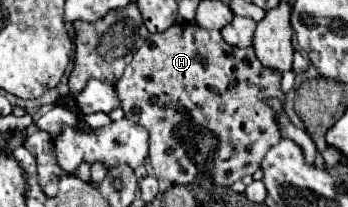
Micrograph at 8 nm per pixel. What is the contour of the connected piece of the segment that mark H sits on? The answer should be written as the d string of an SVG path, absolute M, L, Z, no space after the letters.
M174 24L160 34L150 34L150 38L134 54L132 62L126 66L124 76L116 82L116 94L120 96L120 108L126 118L136 124L142 124L150 132L150 164L158 178L166 178L174 184L190 184L204 172L196 168L184 142L176 140L176 128L182 122L192 122L200 128L206 128L218 138L218 150L212 156L206 172L220 186L232 186L236 180L242 180L248 174L254 174L260 168L268 148L282 140L282 128L276 120L274 108L268 104L270 98L278 98L286 104L286 96L280 88L280 72L268 68L256 60L254 48L230 46L222 40L218 30L206 30L198 24Z

